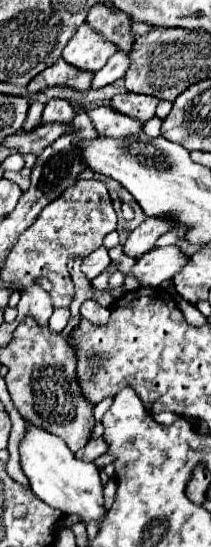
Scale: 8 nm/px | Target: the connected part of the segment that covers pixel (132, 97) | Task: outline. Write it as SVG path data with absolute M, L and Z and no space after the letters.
M122 93L122 95L114 95L110 105L124 113L124 115L132 115L136 119L140 119L142 123L146 123L148 119L154 117L156 113L156 105L160 103L160 99L156 97L146 97L146 95L138 95L138 93Z

